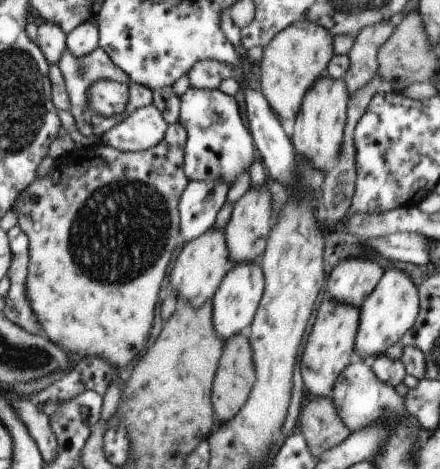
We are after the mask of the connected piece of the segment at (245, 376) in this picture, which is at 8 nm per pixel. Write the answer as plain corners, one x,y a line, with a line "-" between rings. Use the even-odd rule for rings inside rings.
241,333
223,343
223,353
221,353
221,359
213,377
213,387
211,387
211,405
213,405
215,419
223,423
235,417
239,409
243,407
243,403
247,401
253,383
255,383
255,367
251,359
251,347
249,347
247,333

